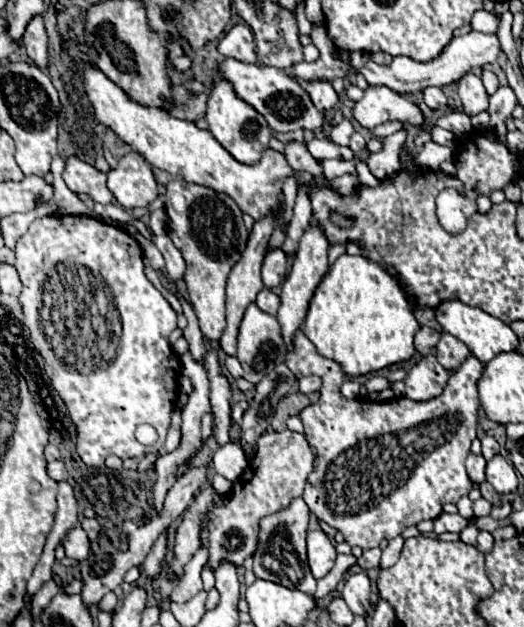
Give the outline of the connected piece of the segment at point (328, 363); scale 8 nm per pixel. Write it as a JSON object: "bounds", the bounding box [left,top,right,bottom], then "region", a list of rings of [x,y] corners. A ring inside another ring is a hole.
{"bounds":[286,329,484,547],"region":[[[300,329],[294,333],[292,349],[286,353],[286,365],[298,377],[322,377],[320,401],[308,405],[300,413],[304,435],[312,451],[316,453],[314,471],[308,477],[304,501],[320,521],[336,527],[346,537],[346,543],[350,543],[352,547],[378,547],[382,539],[398,537],[408,525],[416,525],[424,519],[436,519],[446,503],[458,503],[458,499],[468,495],[468,491],[474,487],[466,473],[464,461],[470,453],[470,443],[476,439],[480,409],[478,381],[484,373],[484,363],[476,355],[470,355],[458,369],[450,371],[444,391],[430,401],[394,397],[390,401],[362,403],[360,399],[342,397],[340,387],[346,377],[340,363],[320,355],[312,341]]]}

